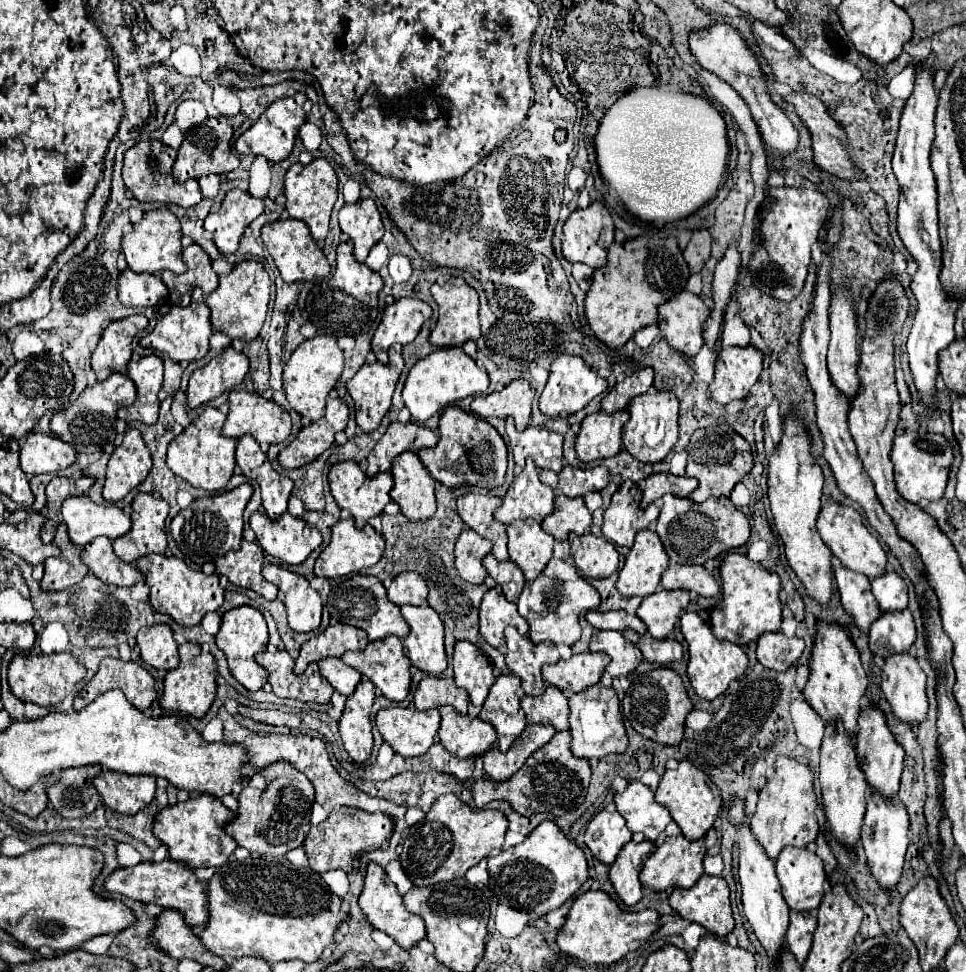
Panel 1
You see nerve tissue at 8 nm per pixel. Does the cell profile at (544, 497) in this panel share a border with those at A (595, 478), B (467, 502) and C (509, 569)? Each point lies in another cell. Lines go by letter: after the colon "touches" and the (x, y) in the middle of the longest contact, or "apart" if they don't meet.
A: touches (544, 483)
B: touches (495, 518)
C: apart

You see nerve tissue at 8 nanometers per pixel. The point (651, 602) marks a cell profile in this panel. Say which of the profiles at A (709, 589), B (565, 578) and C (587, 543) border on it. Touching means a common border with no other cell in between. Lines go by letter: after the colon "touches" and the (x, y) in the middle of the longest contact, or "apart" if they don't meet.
A: touches (676, 589)
B: apart
C: apart

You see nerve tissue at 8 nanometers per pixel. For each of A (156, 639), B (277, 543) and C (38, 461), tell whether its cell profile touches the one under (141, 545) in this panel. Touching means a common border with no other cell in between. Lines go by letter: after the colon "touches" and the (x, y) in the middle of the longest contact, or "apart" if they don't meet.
A: apart
B: apart
C: apart

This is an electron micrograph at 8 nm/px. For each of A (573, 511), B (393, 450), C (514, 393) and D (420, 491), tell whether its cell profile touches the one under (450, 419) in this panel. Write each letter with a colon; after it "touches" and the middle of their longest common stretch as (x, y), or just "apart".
A: apart
B: touches (430, 447)
C: touches (477, 415)
D: touches (424, 467)

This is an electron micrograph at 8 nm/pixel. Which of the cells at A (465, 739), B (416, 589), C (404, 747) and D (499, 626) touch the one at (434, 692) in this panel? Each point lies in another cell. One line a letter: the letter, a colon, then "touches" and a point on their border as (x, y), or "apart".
A: touches (453, 707)
B: apart
C: touches (426, 709)
D: apart

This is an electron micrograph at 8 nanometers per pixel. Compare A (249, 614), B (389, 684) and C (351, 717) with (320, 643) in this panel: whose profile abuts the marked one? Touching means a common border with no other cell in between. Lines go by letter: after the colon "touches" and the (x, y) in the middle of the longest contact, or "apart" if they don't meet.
A: apart
B: touches (356, 650)
C: apart

